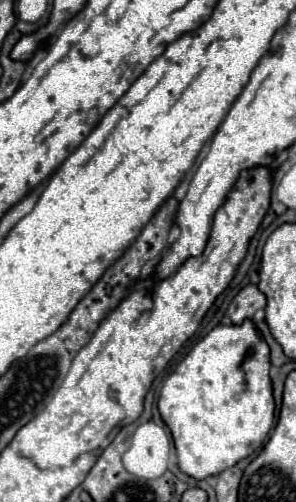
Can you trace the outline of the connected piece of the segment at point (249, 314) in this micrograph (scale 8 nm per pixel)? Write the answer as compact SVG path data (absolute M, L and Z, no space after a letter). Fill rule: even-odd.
M246 285L228 305L226 315L234 325L240 325L244 319L252 319L258 309L266 305L264 293L256 285Z

